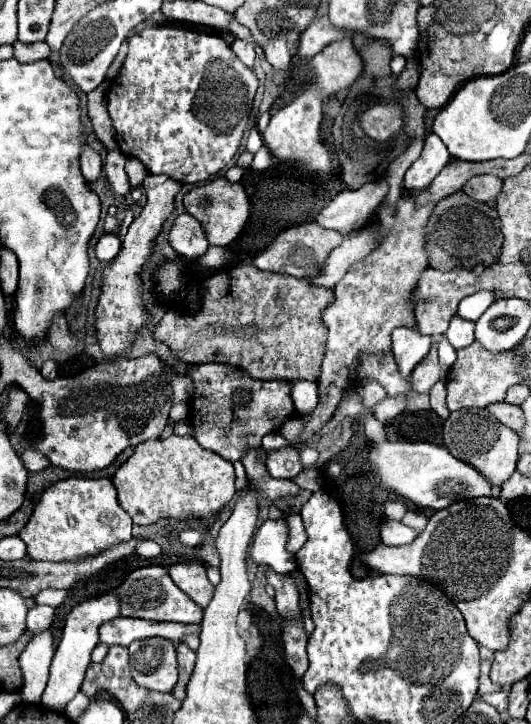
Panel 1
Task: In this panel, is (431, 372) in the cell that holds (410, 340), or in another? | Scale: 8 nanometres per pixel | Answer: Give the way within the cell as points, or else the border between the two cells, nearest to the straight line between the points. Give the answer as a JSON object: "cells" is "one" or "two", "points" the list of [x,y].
{"cells":"two","points":[[409,382],[417,364],[429,353],[433,338]]}

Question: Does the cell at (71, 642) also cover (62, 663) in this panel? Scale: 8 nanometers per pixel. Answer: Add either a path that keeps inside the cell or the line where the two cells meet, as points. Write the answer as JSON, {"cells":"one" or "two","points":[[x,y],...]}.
{"cells":"one","points":[[67,653]]}

